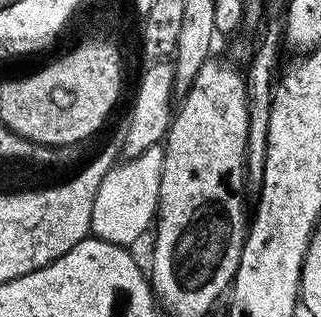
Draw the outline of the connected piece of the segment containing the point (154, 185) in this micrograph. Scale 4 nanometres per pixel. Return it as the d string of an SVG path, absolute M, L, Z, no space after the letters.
M159 146L145 150L145 154L137 154L137 158L132 160L124 159L122 162L116 163L114 168L110 168L105 174L105 178L101 178L101 186L97 186L97 198L93 198L90 235L97 240L124 246L132 246L131 244L137 243L146 232L148 235L149 229L157 220L162 169L163 150Z

